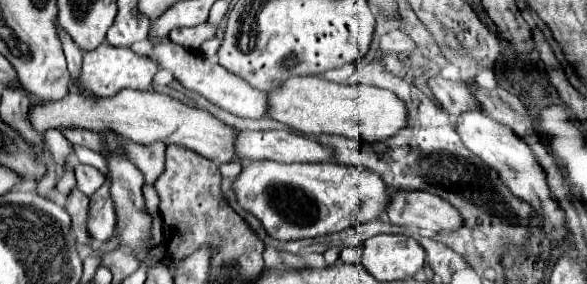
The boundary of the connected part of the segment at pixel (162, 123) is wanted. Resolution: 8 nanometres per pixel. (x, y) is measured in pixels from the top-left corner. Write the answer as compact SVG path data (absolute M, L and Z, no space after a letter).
M79 91L69 93L65 99L57 103L45 103L41 107L31 109L29 113L33 127L43 135L45 129L53 127L85 127L89 131L115 131L117 135L135 141L135 143L177 143L183 145L211 161L217 163L241 163L237 159L237 153L233 151L233 143L237 137L237 131L229 125L225 125L221 119L211 115L205 109L189 107L169 95L161 95L155 91L121 91L115 95L115 99L85 99L79 97Z

